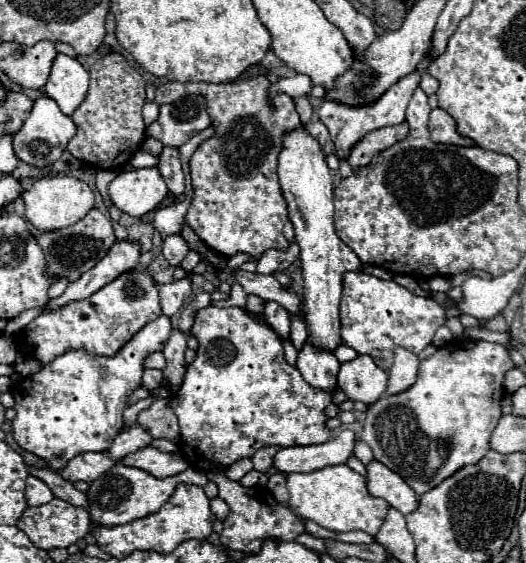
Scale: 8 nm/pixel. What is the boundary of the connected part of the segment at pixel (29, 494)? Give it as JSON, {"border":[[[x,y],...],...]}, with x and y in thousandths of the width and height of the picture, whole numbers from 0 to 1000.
{"border":[[[53,844],[46,879],[49,879],[49,893],[61,897],[61,901],[84,897],[84,893],[91,893],[91,890],[103,886],[103,879],[99,879],[99,872],[91,869],[91,861],[87,861],[84,854],[76,854],[72,847],[65,847],[65,844]]]}

